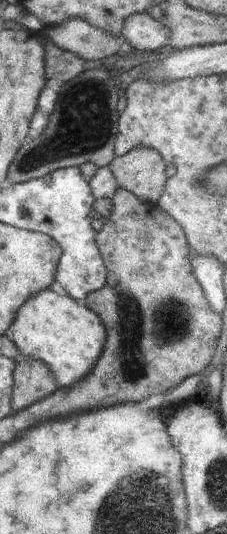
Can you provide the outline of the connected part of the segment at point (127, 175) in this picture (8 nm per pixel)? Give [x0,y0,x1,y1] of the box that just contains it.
[109,146,167,204]

